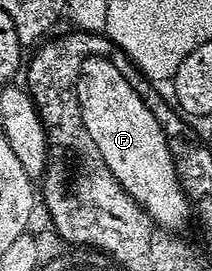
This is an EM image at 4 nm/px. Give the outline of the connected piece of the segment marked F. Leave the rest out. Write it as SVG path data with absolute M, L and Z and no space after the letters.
M94 55L84 61L75 88L81 105L81 121L85 121L93 145L97 145L105 165L109 165L109 173L117 177L125 193L147 212L156 228L168 227L168 232L178 232L178 227L185 226L193 214L193 207L179 182L169 135L159 124L160 116L151 111L141 95L121 77L113 61L105 57Z

